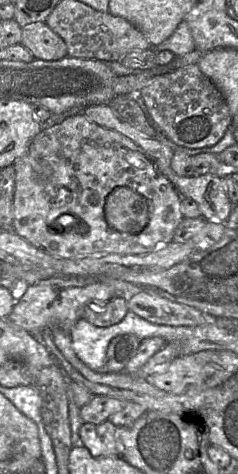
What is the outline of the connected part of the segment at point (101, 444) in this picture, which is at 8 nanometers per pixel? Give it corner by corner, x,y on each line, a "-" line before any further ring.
108,420
100,424
84,423
79,431
81,444
95,458
121,457
121,444
115,437
116,429

